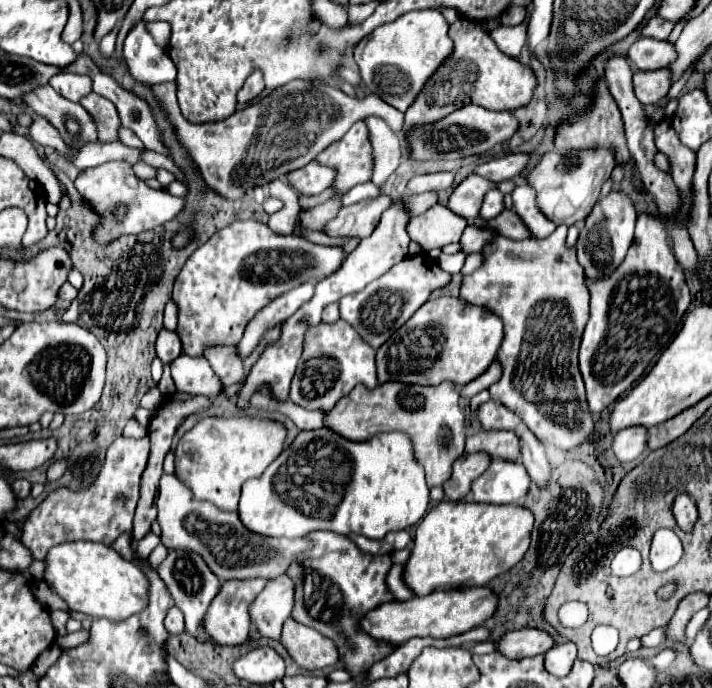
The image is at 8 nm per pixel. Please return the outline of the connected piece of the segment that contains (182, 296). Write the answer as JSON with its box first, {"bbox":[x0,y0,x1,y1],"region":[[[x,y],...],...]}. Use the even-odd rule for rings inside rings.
{"bbox":[173,180,345,388],"region":[[[275,180],[269,184],[269,196],[279,198],[283,202],[283,208],[269,216],[267,224],[255,220],[239,220],[215,232],[203,246],[199,246],[189,256],[173,288],[173,302],[179,310],[177,334],[183,342],[183,352],[195,358],[205,356],[215,374],[221,378],[223,388],[233,384],[243,388],[245,384],[245,374],[233,346],[239,342],[247,322],[275,296],[307,280],[319,282],[321,278],[335,272],[345,258],[343,248],[319,246],[307,242],[305,238],[291,236],[297,214],[301,210],[297,204],[297,194],[295,190],[291,190],[291,186]],[[269,228],[275,230],[275,234]],[[225,320],[231,324],[225,324],[223,328]],[[207,346],[213,348],[207,350]]]}

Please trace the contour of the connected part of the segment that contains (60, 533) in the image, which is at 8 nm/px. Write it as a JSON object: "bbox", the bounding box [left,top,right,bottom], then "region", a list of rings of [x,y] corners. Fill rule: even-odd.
{"bbox":[23,438,151,560],"region":[[[117,438],[113,440],[113,444],[107,448],[105,454],[105,462],[99,470],[99,478],[95,478],[95,482],[83,490],[53,490],[47,494],[47,498],[35,508],[31,510],[31,514],[25,518],[23,522],[23,544],[33,552],[35,560],[43,560],[47,556],[47,550],[51,550],[51,546],[59,546],[63,542],[75,542],[75,540],[91,540],[91,542],[101,542],[111,546],[115,542],[115,538],[121,532],[131,532],[133,528],[133,512],[139,500],[139,490],[141,490],[141,476],[143,470],[147,468],[147,458],[149,458],[151,446],[149,446],[149,438],[141,438],[141,440],[133,440],[133,438]],[[117,496],[123,496],[123,500],[117,500]]]}

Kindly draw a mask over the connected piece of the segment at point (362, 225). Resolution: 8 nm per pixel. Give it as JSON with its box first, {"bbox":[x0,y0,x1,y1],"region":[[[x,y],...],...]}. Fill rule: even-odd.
{"bbox":[325,196,385,238],"region":[[[379,196],[375,200],[363,200],[353,206],[341,208],[337,218],[333,218],[325,226],[325,234],[329,236],[359,236],[365,238],[373,232],[377,226],[383,210],[385,210],[385,196]]]}

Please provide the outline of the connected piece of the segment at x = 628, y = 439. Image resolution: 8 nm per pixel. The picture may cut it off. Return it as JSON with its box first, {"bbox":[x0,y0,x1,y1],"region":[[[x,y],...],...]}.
{"bbox":[613,426,647,462],"region":[[[629,426],[627,430],[619,430],[613,440],[613,452],[621,462],[631,462],[639,458],[647,450],[647,434],[645,426]]]}

